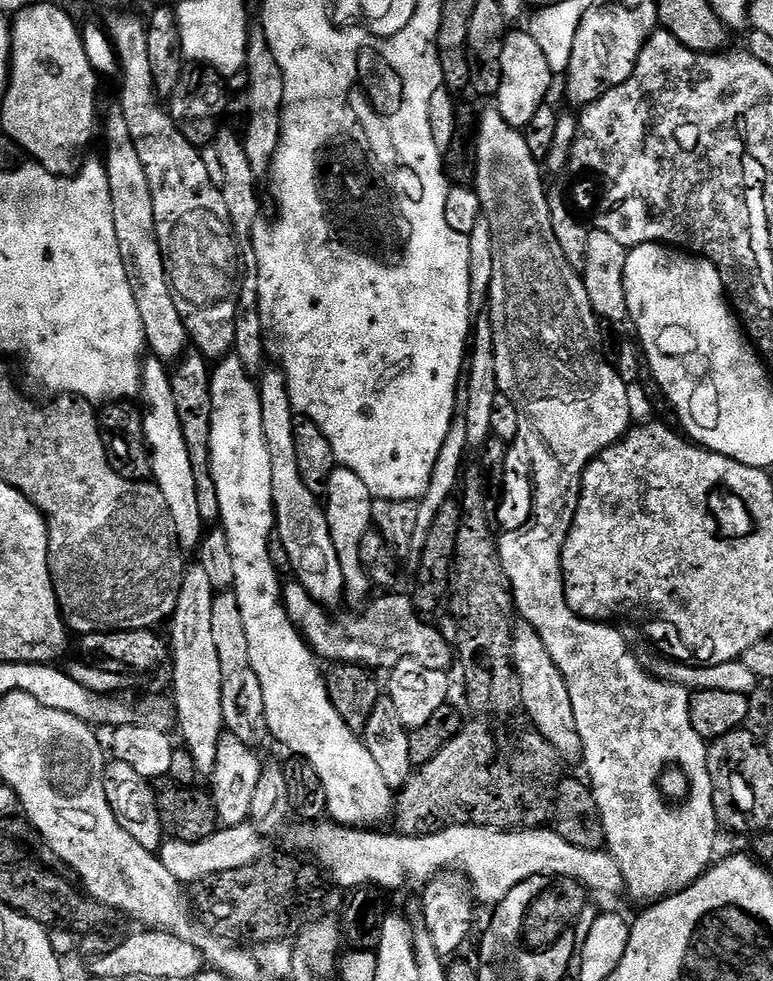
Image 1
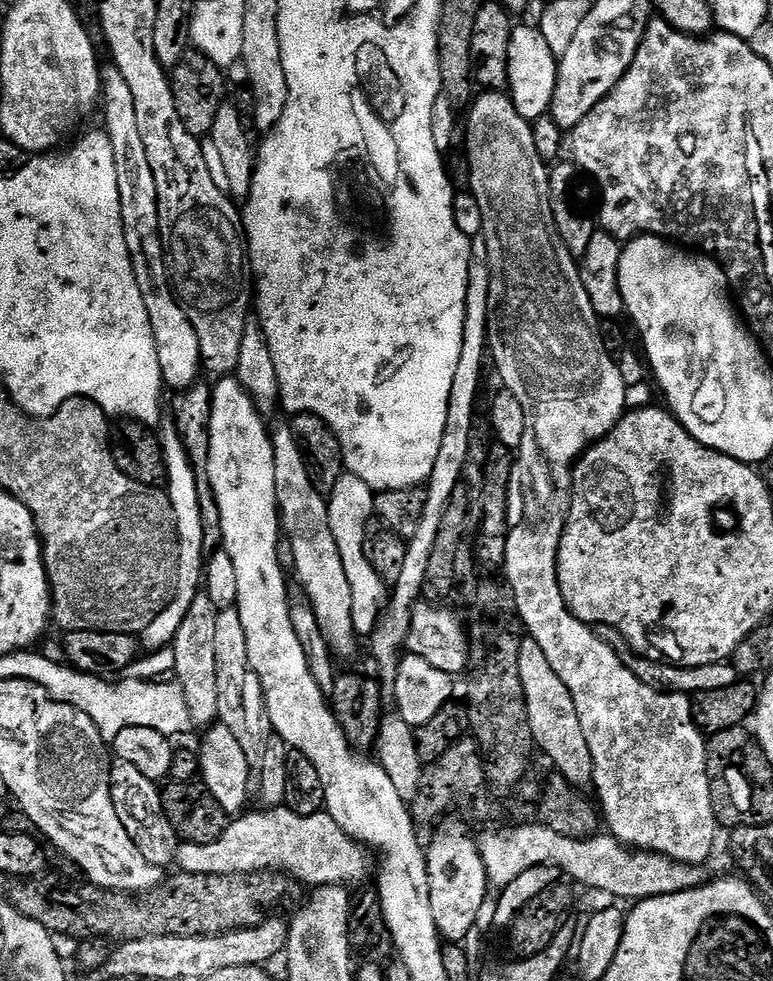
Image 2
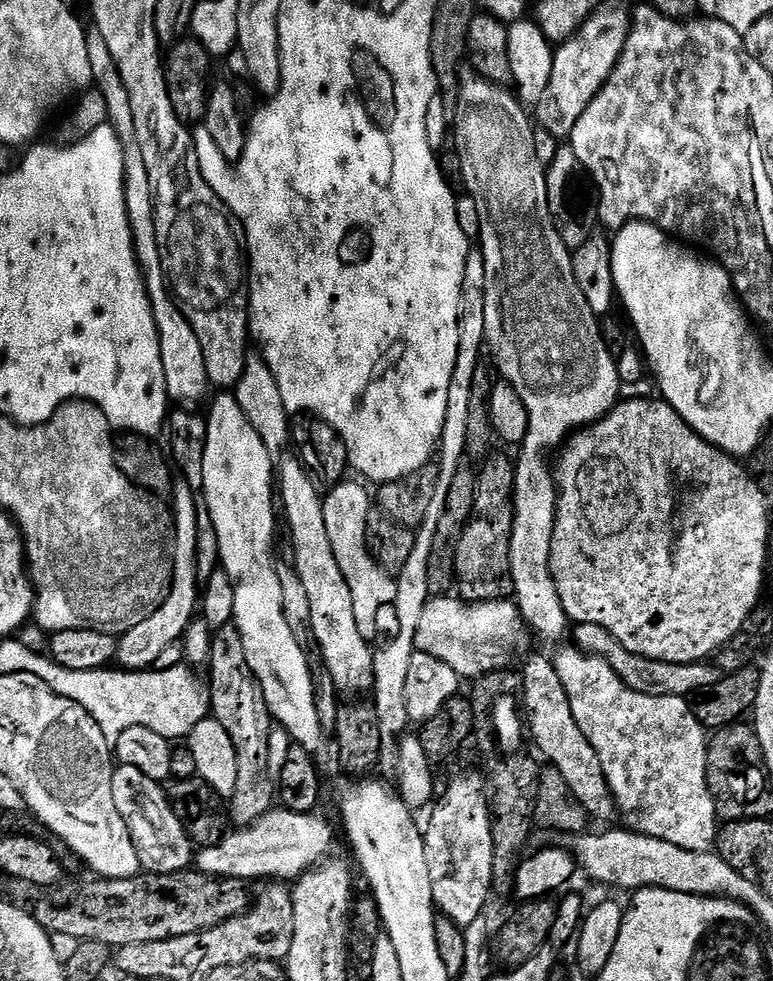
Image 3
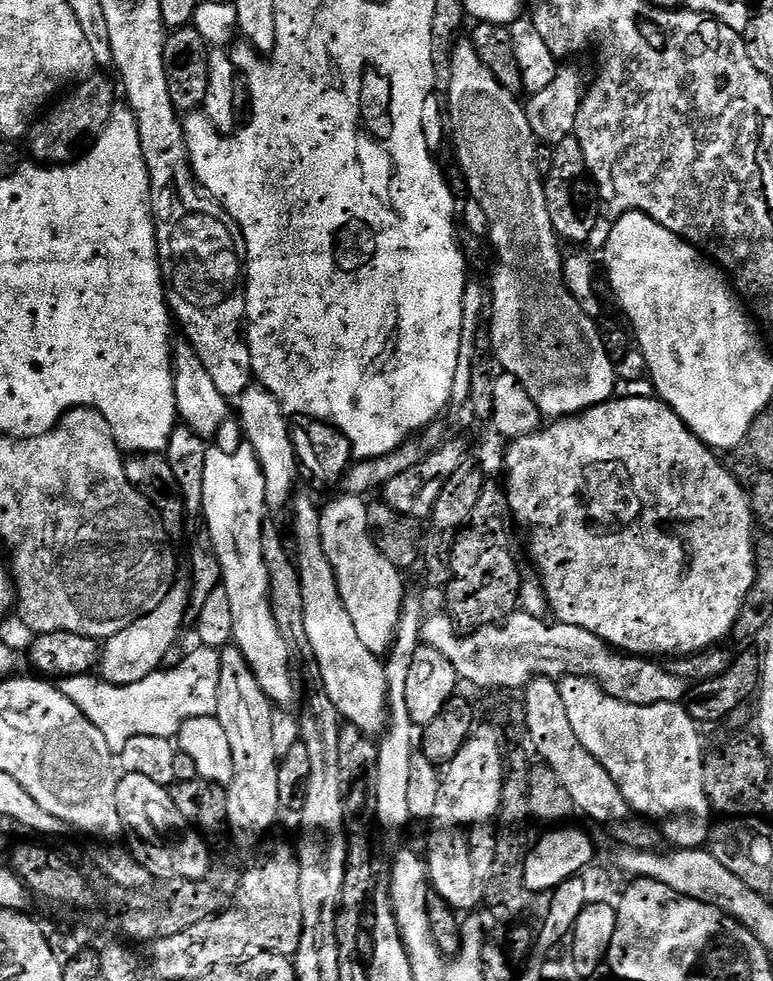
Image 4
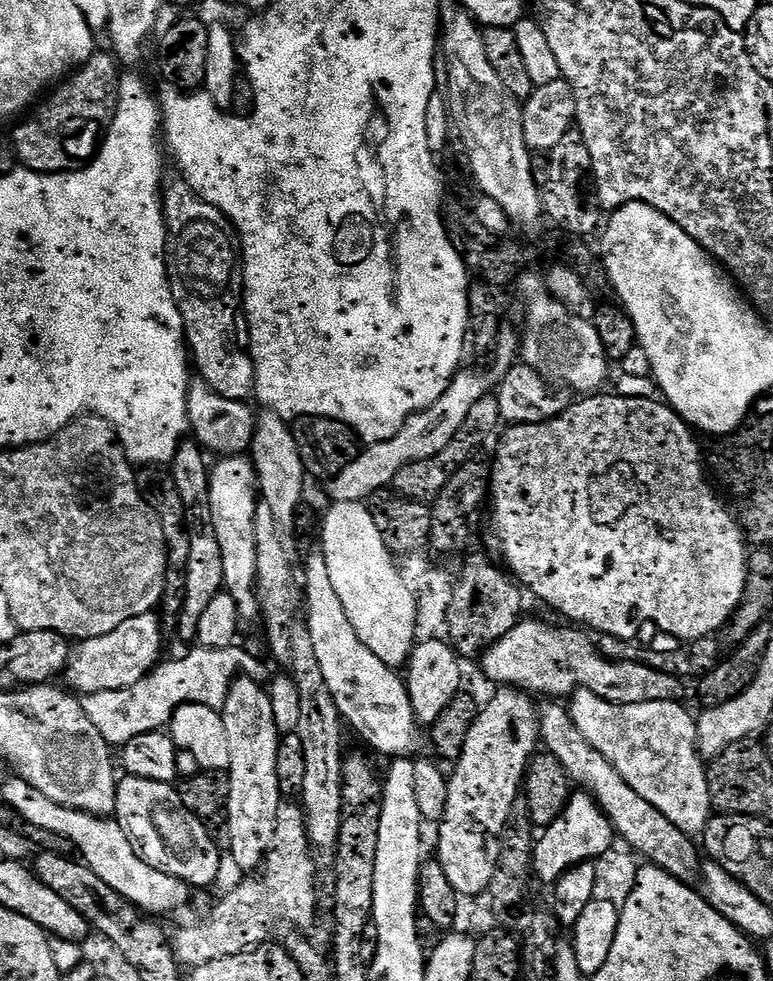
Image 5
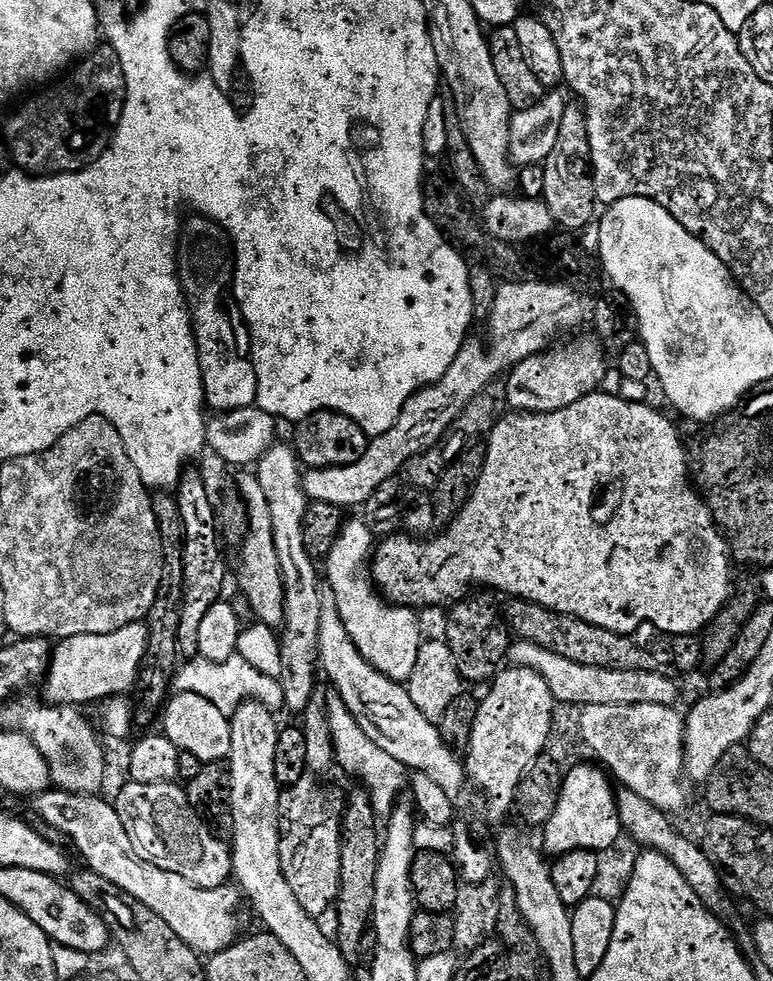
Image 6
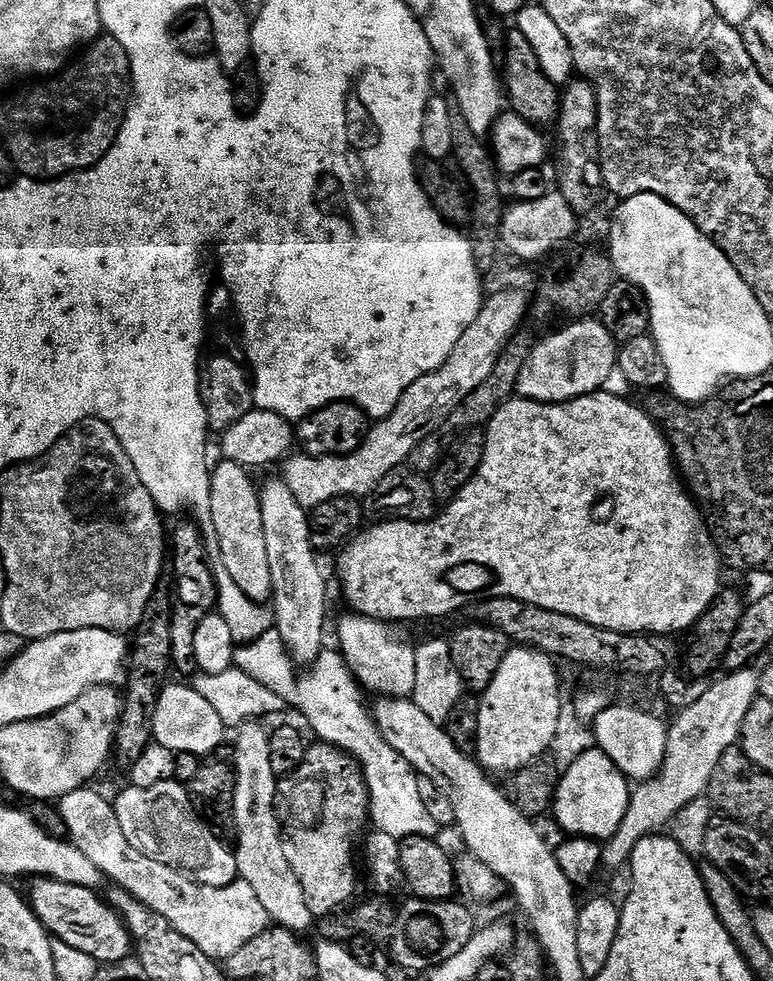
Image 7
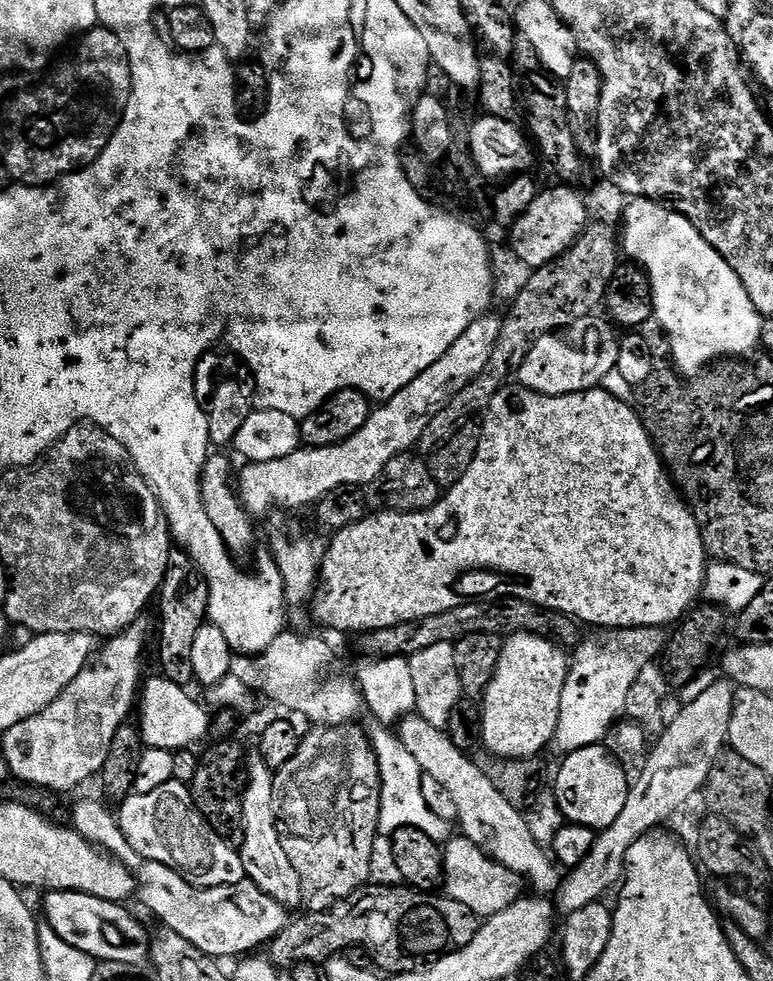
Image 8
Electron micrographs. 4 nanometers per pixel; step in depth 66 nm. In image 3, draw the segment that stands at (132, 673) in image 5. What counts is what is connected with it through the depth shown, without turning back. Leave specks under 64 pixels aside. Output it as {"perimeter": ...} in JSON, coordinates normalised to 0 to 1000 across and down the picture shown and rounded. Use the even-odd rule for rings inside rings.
{"perimeter":[[[233,491],[226,494],[225,505],[220,510],[223,525],[228,532],[228,552],[223,560],[225,565],[223,600],[215,614],[210,614],[210,618],[204,618],[204,622],[199,622],[199,626],[194,626],[194,630],[189,630],[189,634],[173,638],[173,642],[162,644],[159,648],[154,649],[150,659],[150,673],[157,682],[184,685],[206,678],[211,674],[207,672],[226,656],[229,660],[237,653],[238,643],[248,637],[248,633],[255,627],[256,613],[261,608],[261,592],[254,576],[254,562],[256,561],[254,508],[255,503],[248,501],[243,492]]]}

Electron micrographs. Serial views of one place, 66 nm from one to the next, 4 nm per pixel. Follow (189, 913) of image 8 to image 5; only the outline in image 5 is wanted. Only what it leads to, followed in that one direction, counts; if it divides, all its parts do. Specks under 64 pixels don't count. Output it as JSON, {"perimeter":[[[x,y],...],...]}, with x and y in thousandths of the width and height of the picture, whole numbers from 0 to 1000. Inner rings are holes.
{"perimeter":[[[17,793],[5,799],[5,817],[12,824],[17,824],[34,838],[44,838],[44,842],[54,842],[54,846],[70,846],[70,850],[80,850],[96,858],[100,870],[137,903],[142,903],[158,915],[163,915],[182,931],[195,932],[208,936],[216,930],[228,930],[243,922],[245,902],[237,897],[210,891],[210,887],[199,887],[176,869],[176,861],[171,859],[160,844],[149,835],[133,832],[120,832],[118,828],[103,828],[98,824],[87,824],[54,809],[39,797]]]}

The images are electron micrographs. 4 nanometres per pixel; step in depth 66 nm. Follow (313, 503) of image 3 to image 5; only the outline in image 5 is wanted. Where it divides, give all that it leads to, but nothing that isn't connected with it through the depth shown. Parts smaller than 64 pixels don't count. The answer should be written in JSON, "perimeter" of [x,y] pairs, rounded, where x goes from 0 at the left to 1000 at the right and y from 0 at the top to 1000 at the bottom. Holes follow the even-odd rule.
{"perimeter":[[[418,566],[400,569],[398,580],[393,585],[391,583],[391,608],[396,613],[401,654],[406,654],[406,667],[411,670],[411,679],[417,679],[417,691],[422,691],[422,699],[427,699],[427,707],[444,737],[449,741],[451,738],[477,758],[475,761],[483,768],[493,767],[501,773],[532,772],[538,762],[541,731],[528,710],[527,696],[514,682],[499,679],[494,671],[479,667],[479,663],[468,659],[468,650],[458,646],[458,638],[453,638],[448,621],[427,594]]]}

